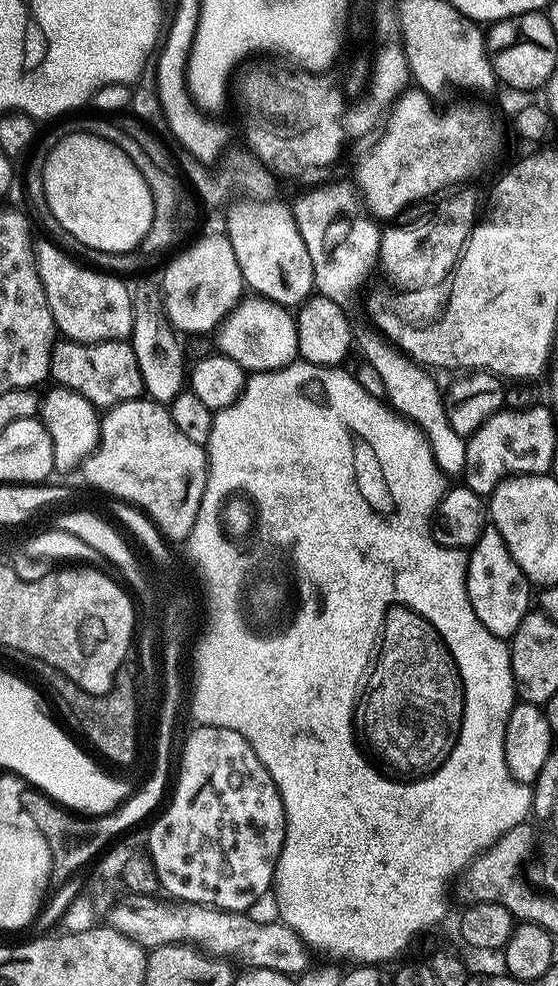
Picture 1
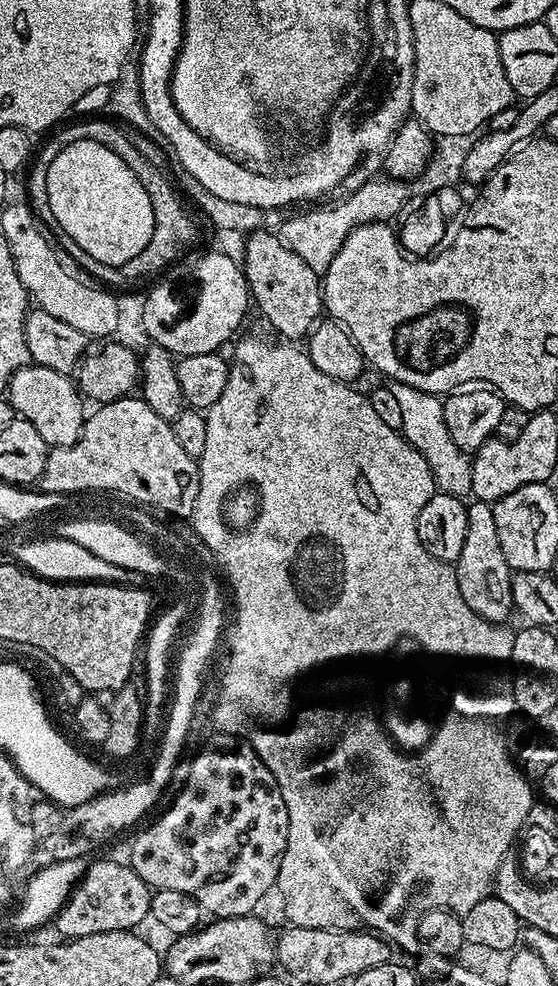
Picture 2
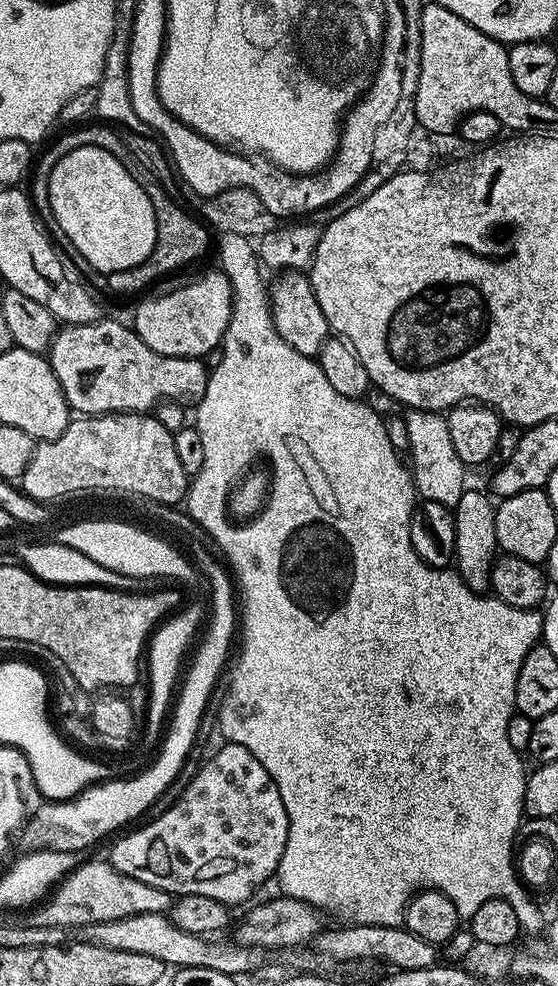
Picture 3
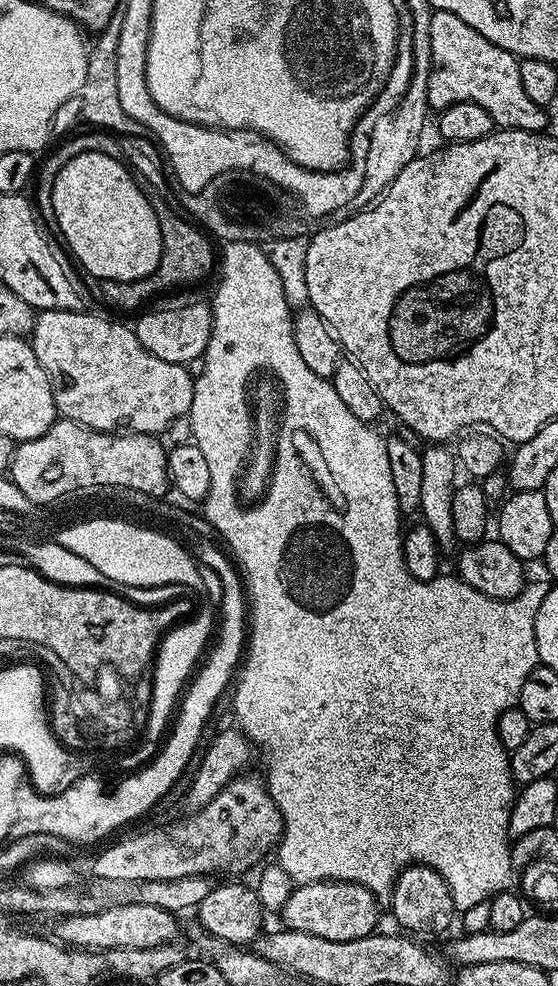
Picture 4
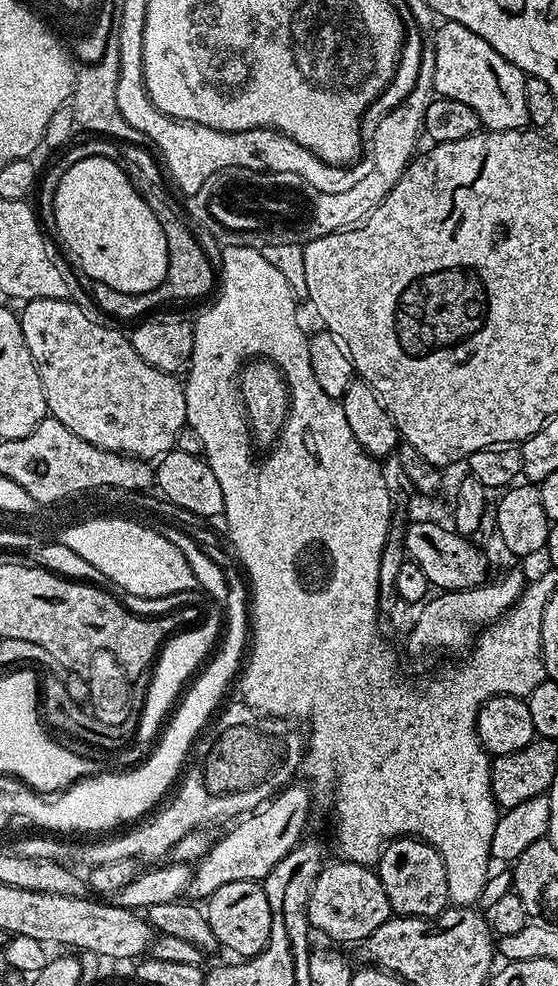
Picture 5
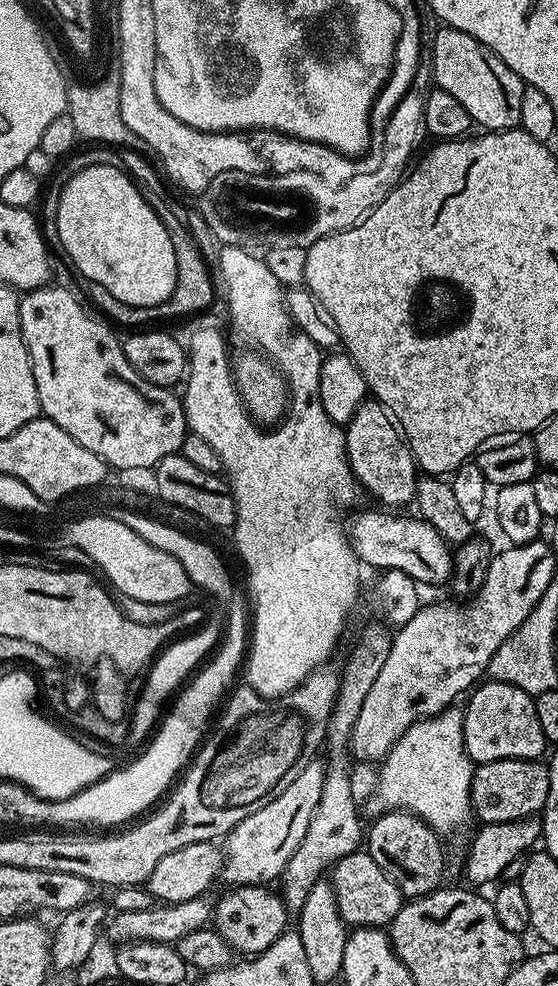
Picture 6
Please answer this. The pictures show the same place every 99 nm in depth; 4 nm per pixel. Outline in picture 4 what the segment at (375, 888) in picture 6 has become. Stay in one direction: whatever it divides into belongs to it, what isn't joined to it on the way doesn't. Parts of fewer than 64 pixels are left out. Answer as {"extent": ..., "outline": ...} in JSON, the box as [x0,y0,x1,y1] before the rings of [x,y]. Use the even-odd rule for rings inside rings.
{"extent":[282,880,380,942],"outline":[[[323,880],[293,887],[290,898],[282,910],[284,928],[298,930],[302,934],[318,934],[318,938],[330,938],[330,942],[350,942],[354,938],[366,938],[377,931],[380,908],[376,897],[357,884],[341,880]]]}

